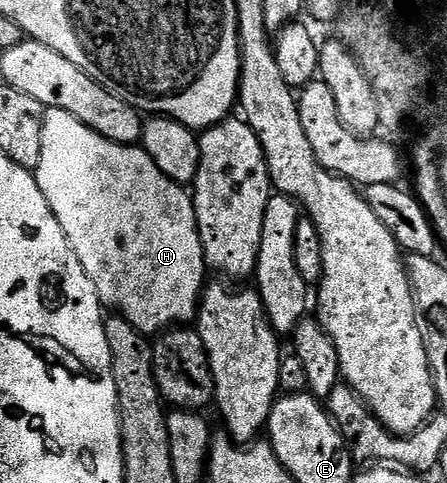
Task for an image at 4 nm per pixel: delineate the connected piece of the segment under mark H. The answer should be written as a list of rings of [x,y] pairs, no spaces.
[[[49,108],[44,116],[44,148],[40,148],[40,164],[36,177],[40,184],[40,192],[44,192],[56,220],[60,220],[60,228],[64,228],[64,236],[68,236],[72,244],[72,252],[76,252],[76,260],[80,260],[84,272],[88,272],[88,280],[92,280],[92,284],[96,287],[96,296],[100,296],[103,307],[110,309],[111,306],[114,309],[111,311],[117,312],[124,320],[128,320],[128,324],[132,324],[147,336],[157,336],[164,330],[178,328],[195,321],[202,300],[204,283],[207,281],[208,267],[198,235],[194,200],[185,185],[172,181],[168,176],[164,176],[164,172],[160,172],[160,168],[156,168],[152,156],[148,156],[148,152],[143,150],[141,145],[125,146],[108,140],[92,128],[88,128],[88,124],[76,120],[72,112]]]

